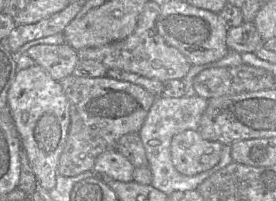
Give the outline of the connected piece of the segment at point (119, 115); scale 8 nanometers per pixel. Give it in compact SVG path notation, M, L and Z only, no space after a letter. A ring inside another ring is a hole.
M70 75L59 81L69 102L70 128L60 155L57 173L74 177L92 171L97 157L103 152L117 150L119 139L128 133L139 132L157 97L136 84L109 77L86 78Z

